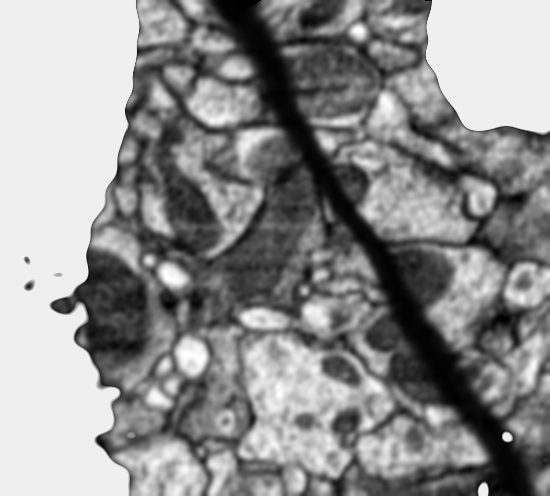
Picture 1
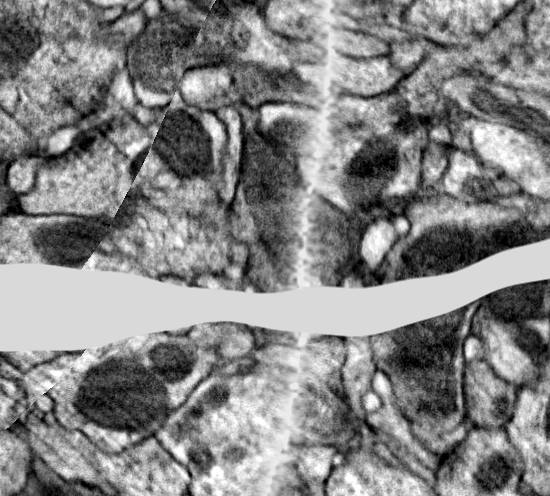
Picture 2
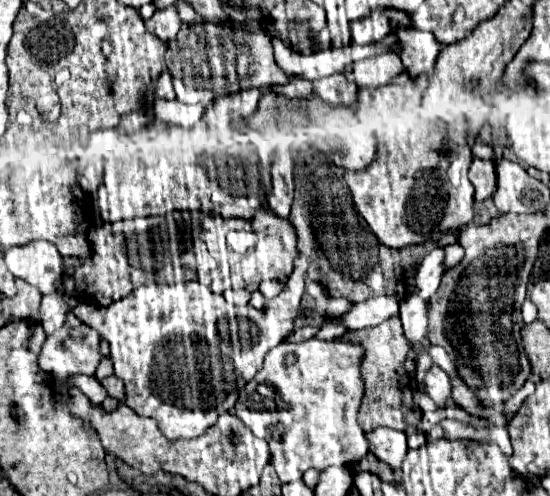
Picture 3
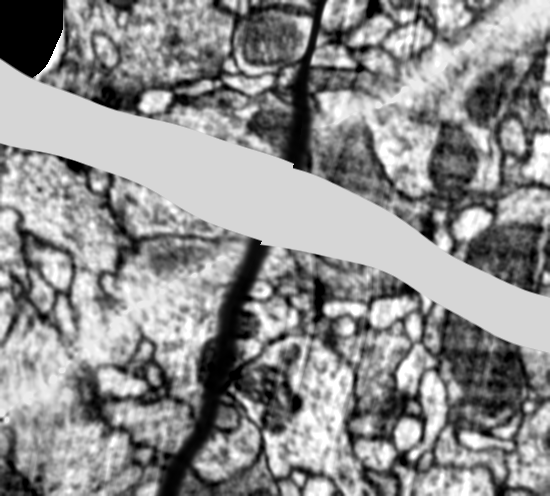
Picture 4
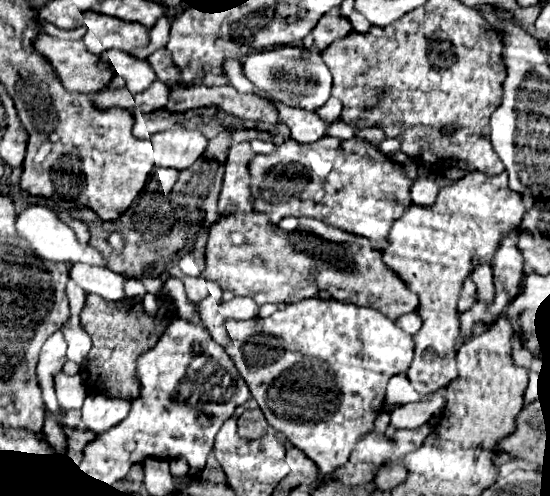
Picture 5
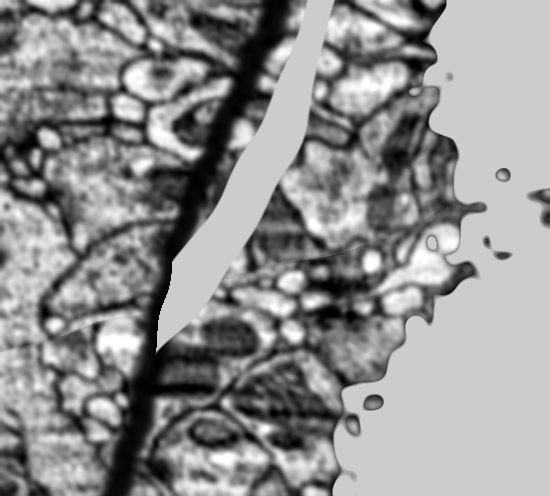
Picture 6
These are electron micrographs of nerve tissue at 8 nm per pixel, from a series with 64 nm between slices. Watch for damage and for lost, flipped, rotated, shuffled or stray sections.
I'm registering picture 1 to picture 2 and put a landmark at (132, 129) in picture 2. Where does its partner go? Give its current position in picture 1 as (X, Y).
(369, 148)

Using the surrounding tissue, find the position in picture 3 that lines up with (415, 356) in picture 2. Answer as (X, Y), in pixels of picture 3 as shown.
(475, 327)

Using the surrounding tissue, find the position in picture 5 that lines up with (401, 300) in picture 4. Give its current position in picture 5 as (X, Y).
(95, 274)

